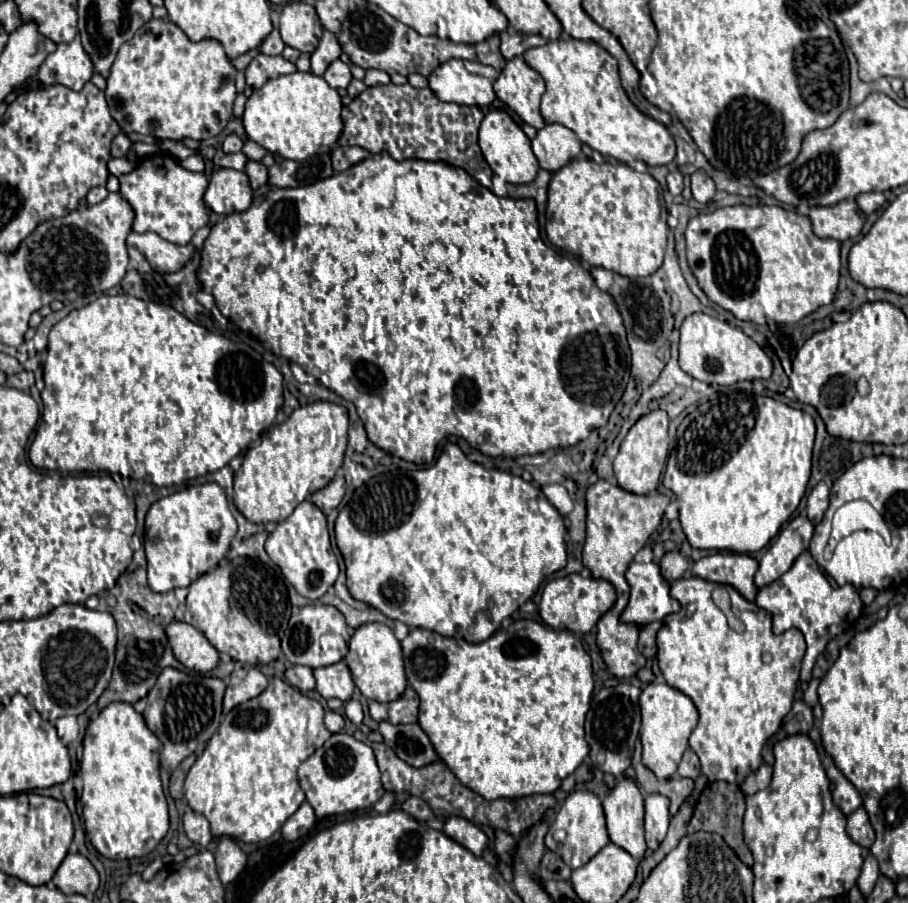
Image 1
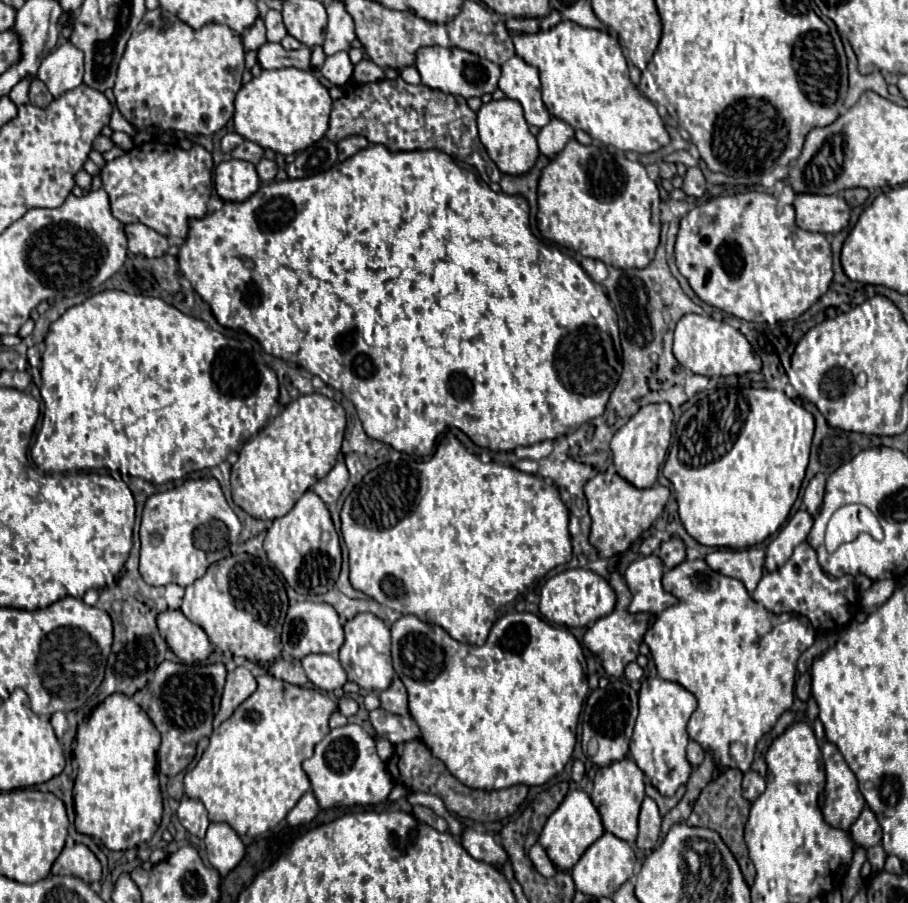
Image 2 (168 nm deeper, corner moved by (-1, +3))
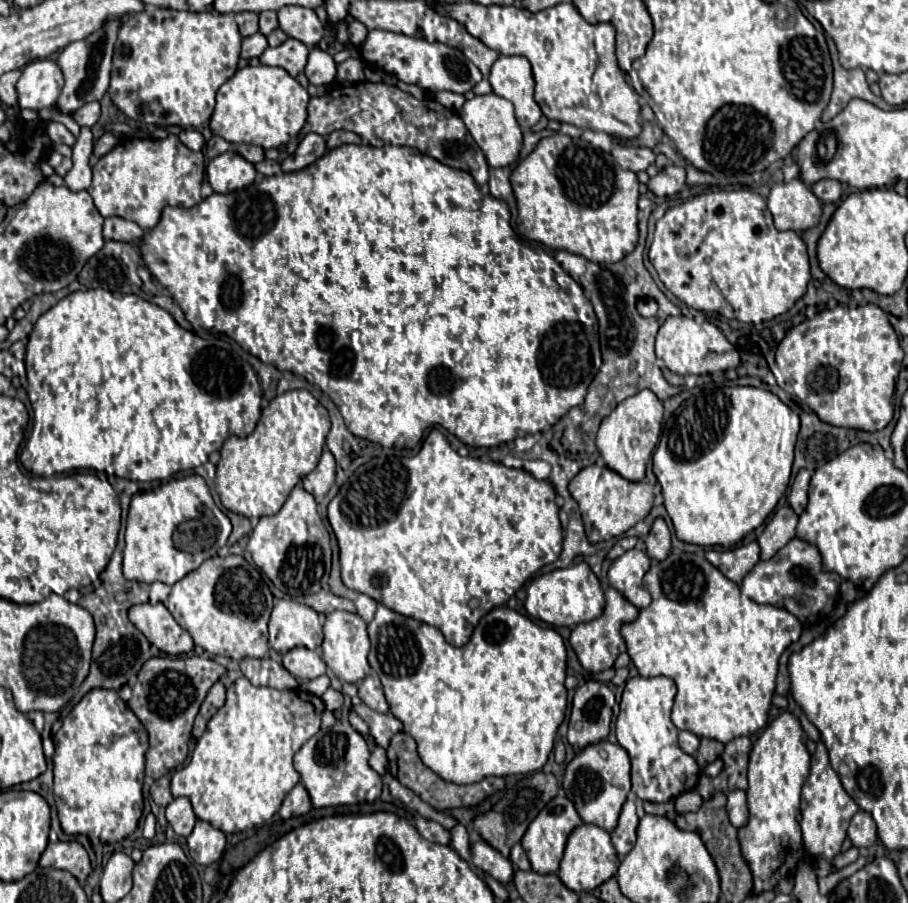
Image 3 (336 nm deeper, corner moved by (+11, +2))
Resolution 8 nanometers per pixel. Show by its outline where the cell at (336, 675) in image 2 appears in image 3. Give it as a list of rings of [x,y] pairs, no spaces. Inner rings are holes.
[[[304,647],[290,649],[288,653],[284,653],[282,661],[284,661],[284,667],[294,677],[306,679],[306,681],[312,681],[320,675],[326,675],[326,671],[328,671],[322,657],[316,651],[310,651],[310,649],[304,649]]]

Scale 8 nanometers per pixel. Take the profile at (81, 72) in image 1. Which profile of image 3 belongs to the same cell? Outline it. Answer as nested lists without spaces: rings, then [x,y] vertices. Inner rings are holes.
[[[34,59],[22,69],[16,85],[20,109],[54,107],[64,85],[64,75],[54,59]]]

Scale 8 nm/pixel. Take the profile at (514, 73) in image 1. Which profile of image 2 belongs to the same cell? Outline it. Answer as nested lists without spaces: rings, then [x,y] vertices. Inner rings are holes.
[[[512,56],[502,64],[502,76],[498,88],[512,100],[518,100],[524,108],[526,122],[532,126],[546,126],[550,122],[550,112],[540,96],[540,76],[538,70],[526,64],[520,56]]]

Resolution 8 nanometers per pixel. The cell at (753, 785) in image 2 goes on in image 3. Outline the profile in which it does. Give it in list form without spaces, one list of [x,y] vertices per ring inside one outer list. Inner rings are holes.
[[[734,789],[728,793],[728,815],[734,827],[742,827],[748,821],[748,801],[746,801],[746,791]]]

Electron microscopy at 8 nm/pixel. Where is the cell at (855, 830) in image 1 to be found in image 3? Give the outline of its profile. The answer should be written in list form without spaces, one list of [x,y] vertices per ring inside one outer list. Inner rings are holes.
[[[858,811],[850,821],[848,837],[858,849],[870,847],[876,841],[876,823],[872,821],[872,815],[866,811]]]

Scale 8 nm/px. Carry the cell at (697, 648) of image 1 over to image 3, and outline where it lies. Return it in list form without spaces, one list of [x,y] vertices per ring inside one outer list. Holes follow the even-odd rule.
[[[672,553],[664,561],[654,561],[644,575],[644,587],[652,595],[652,605],[642,609],[636,621],[622,627],[622,637],[642,677],[664,675],[676,683],[678,695],[672,709],[674,725],[680,731],[692,731],[698,737],[720,743],[730,743],[736,737],[754,735],[758,729],[764,729],[776,689],[778,659],[790,643],[798,641],[802,631],[800,621],[786,609],[772,605],[754,603],[750,609],[744,609],[738,585],[712,567],[704,555],[696,553]]]

